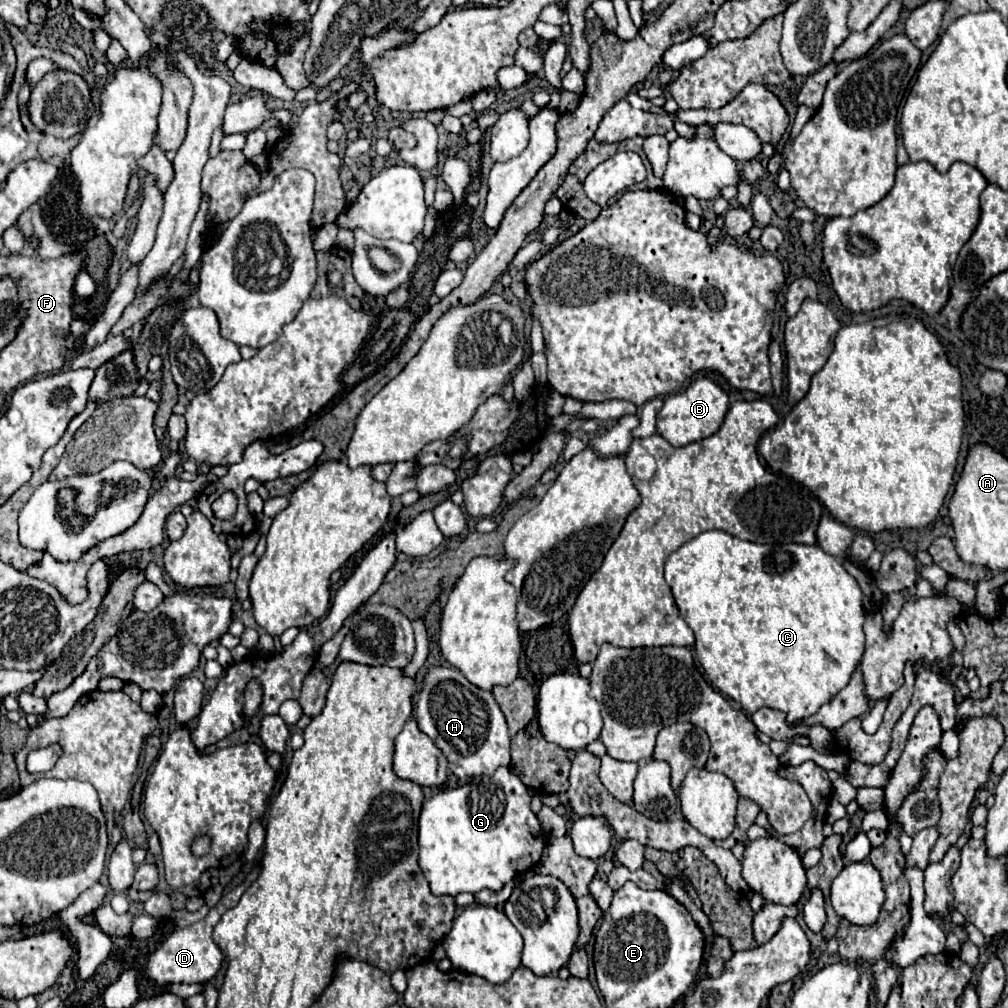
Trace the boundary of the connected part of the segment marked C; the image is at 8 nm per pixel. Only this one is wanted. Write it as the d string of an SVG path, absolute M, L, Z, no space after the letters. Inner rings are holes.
M710 530L702 532L684 546L680 546L676 552L672 552L664 566L666 584L670 586L676 606L680 610L680 616L686 620L686 624L694 630L696 636L696 656L706 670L712 686L716 686L724 696L730 696L732 700L740 702L746 712L756 712L762 706L776 708L784 714L788 714L788 722L798 722L806 716L812 716L818 712L822 704L832 700L852 678L852 672L862 660L864 654L864 608L862 608L862 590L856 584L856 580L846 572L846 568L830 554L826 554L820 546L806 546L806 544L786 544L786 550L780 546L770 544L756 544L756 542L744 542L736 536L730 536L722 530Z

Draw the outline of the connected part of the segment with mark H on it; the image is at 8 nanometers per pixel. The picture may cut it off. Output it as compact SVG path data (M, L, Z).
M438 666L430 670L424 678L424 686L416 704L416 722L424 734L428 734L434 744L442 750L442 754L450 762L452 774L458 778L482 777L482 774L492 774L500 766L510 766L510 736L504 714L496 704L492 692L486 692L474 684L470 684L464 674L454 666Z

